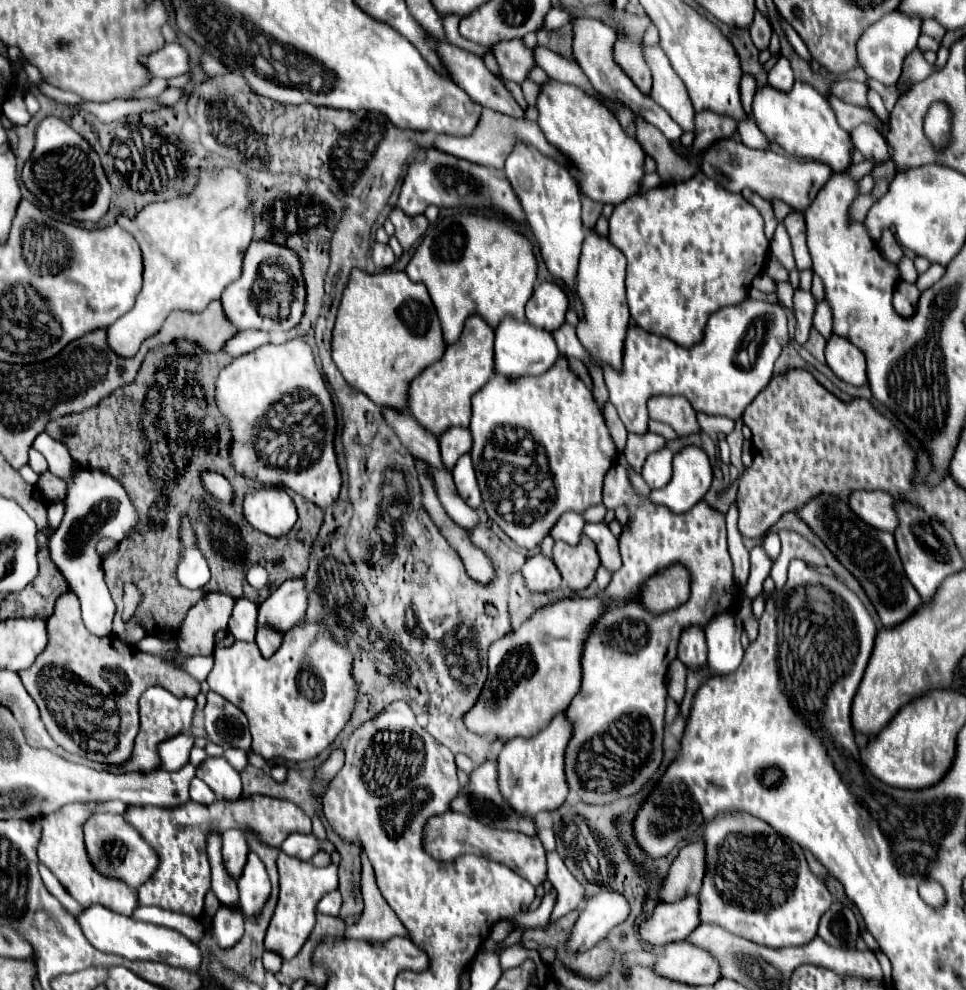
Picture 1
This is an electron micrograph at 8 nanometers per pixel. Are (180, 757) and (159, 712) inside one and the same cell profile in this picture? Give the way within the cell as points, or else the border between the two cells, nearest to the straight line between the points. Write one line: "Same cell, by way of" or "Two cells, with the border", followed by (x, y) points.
Two cells, with the border (160, 769), (161, 757), (159, 756), (159, 746), (163, 742), (165, 742), (165, 740), (170, 740), (171, 738), (174, 738), (176, 735), (189, 732)

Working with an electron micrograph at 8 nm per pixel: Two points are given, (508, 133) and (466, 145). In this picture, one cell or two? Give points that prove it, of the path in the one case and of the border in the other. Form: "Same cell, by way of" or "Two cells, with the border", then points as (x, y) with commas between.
Same cell, by way of (487, 139)

